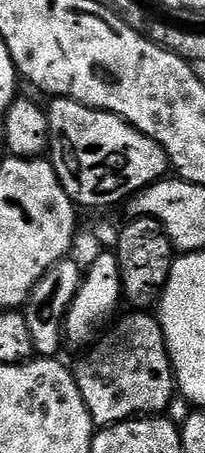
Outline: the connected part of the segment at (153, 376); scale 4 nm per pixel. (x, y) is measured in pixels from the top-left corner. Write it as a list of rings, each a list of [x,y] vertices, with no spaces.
[[[136,310],[131,314],[133,316],[118,321],[105,336],[103,333],[85,351],[89,352],[74,364],[78,390],[82,390],[82,402],[86,402],[86,410],[90,410],[93,425],[100,428],[109,428],[111,424],[120,424],[123,420],[152,418],[157,414],[167,413],[168,403],[177,391],[176,375],[172,373],[172,360],[168,357],[168,347],[164,341],[164,332],[160,329],[159,319],[144,310]]]

